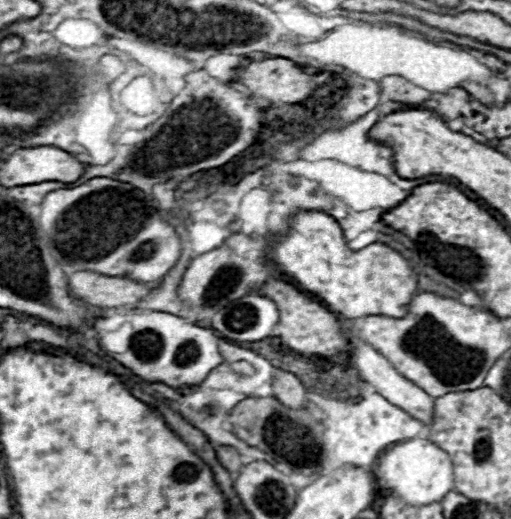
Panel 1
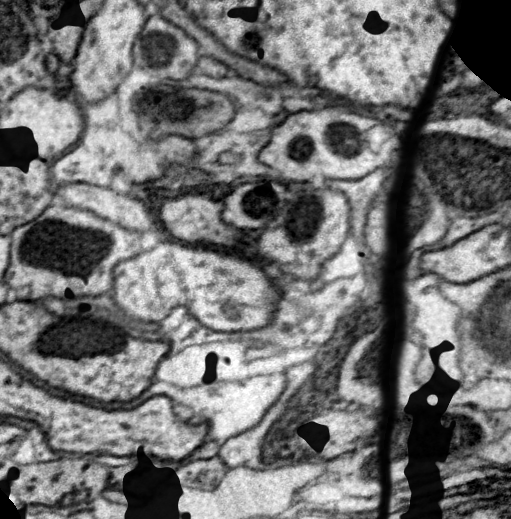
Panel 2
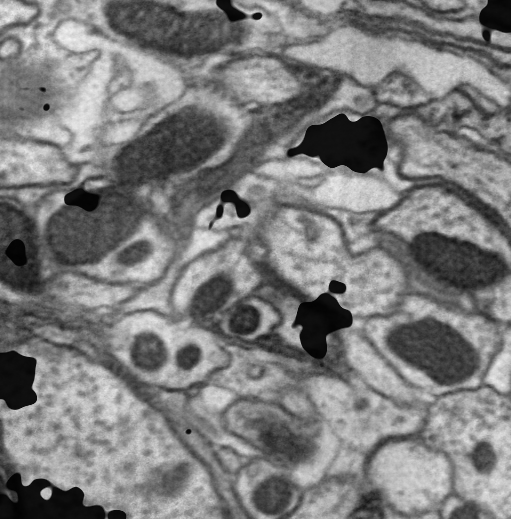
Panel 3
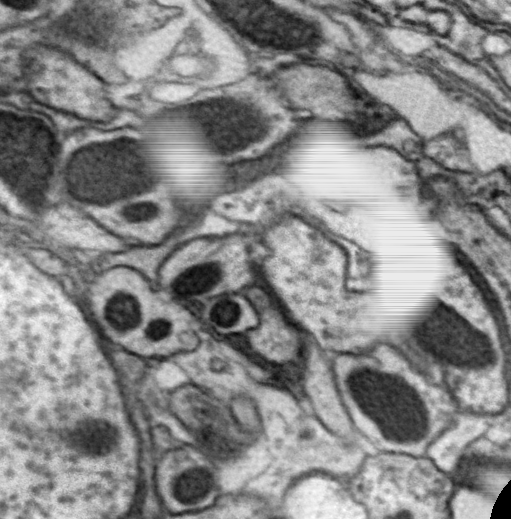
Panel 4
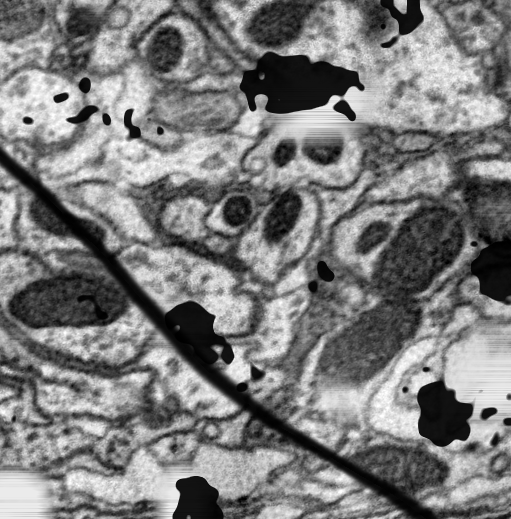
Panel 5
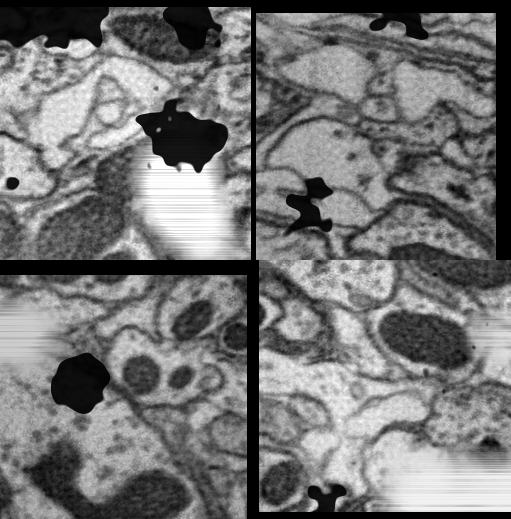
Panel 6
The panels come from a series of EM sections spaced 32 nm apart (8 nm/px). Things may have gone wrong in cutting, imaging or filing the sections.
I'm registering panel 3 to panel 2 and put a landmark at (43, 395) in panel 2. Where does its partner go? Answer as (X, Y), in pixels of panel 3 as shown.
(510, 222)

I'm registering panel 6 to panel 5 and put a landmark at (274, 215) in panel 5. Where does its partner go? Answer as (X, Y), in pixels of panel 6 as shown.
(202, 321)

